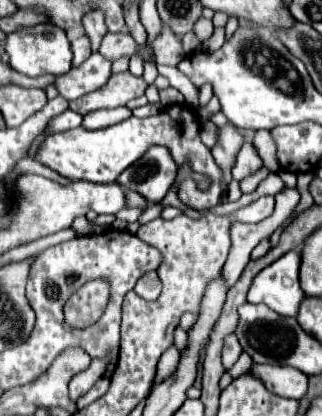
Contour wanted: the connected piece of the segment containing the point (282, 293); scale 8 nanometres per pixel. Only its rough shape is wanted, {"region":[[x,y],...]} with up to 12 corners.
{"region":[[300,251],[262,269],[248,303],[264,303],[296,317],[304,301],[298,281]]}

